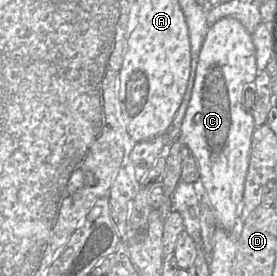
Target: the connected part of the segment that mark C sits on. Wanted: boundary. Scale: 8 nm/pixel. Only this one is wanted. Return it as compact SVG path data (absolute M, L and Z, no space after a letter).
M231 17L222 18L211 25L200 50L191 99L182 121L179 140L190 149L196 159L199 180L207 191L218 223L228 231L238 231L252 135L256 128L252 113L246 111L242 105L242 90L246 84L255 82L257 73L255 47L246 28Z

